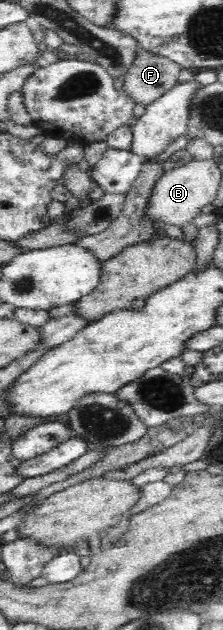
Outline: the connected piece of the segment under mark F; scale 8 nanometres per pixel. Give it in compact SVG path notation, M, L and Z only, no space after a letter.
M139 42L133 52L133 62L123 77L123 88L135 102L147 106L179 81L182 67L168 56L151 51Z

